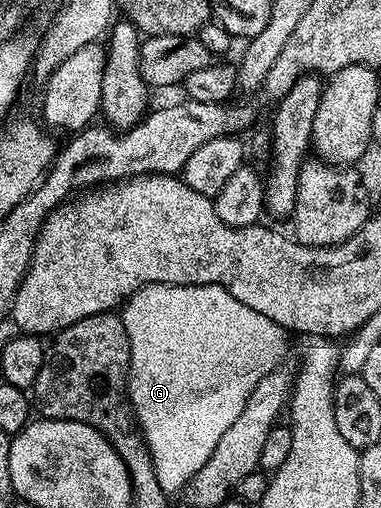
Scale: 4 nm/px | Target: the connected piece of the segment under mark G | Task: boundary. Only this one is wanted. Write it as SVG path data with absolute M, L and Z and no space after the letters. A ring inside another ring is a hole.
M143 286L127 299L121 317L131 341L127 399L151 453L157 484L170 491L171 478L189 480L205 468L205 460L213 456L213 448L217 448L221 436L245 412L253 388L266 374L280 369L279 361L287 354L289 334L269 320L269 316L261 316L261 312L253 312L253 308L241 304L224 286Z

